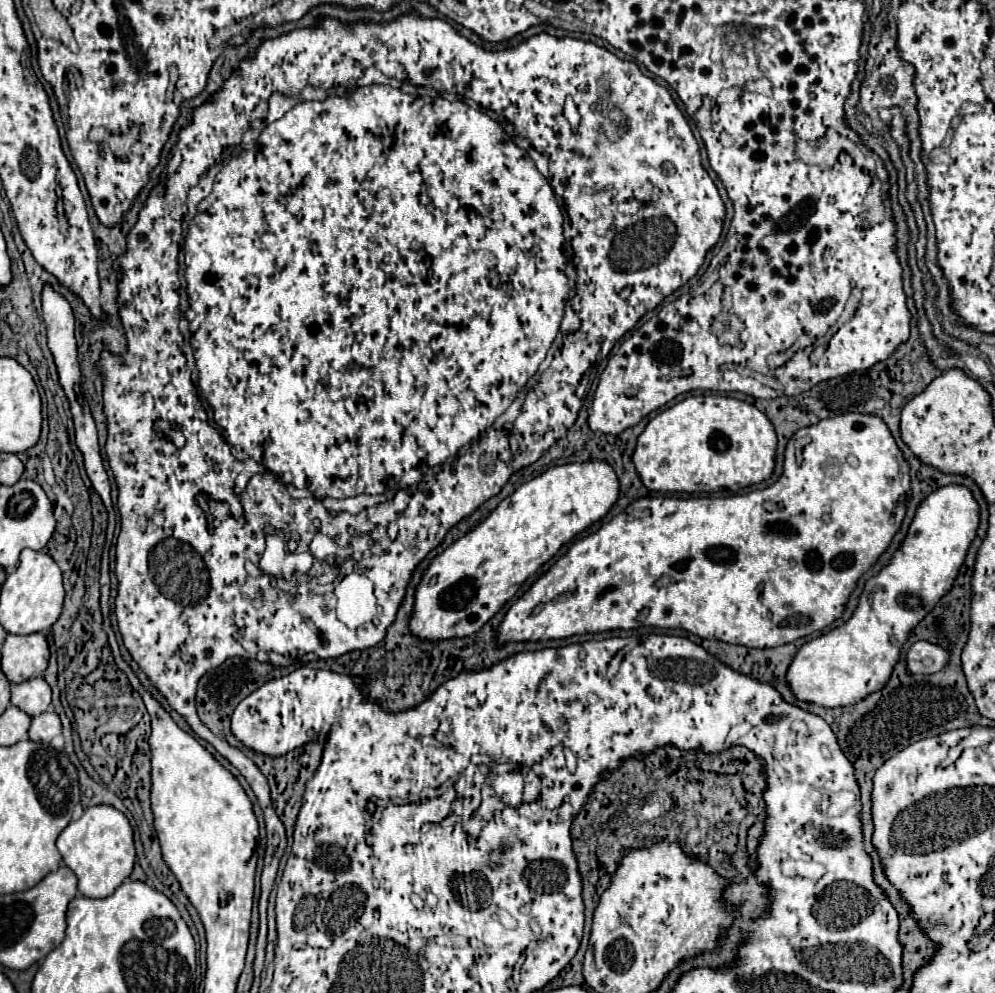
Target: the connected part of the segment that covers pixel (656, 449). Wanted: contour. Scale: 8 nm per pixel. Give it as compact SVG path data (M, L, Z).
M691 395L653 417L639 435L633 463L643 485L663 493L737 493L771 477L777 433L751 403L725 395Z

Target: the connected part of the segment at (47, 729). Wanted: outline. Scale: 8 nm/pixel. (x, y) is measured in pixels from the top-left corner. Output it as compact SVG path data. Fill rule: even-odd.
M53 709L33 717L29 727L29 739L37 743L49 743L59 733L61 733L61 719Z

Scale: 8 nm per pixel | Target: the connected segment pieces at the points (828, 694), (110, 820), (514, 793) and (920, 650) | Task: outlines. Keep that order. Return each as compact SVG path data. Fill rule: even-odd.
M947 485L931 493L919 505L909 535L891 563L867 581L853 617L831 633L805 643L795 655L787 681L797 699L821 707L847 707L885 687L913 627L953 587L977 529L979 503L969 487Z
M95 805L85 809L83 817L71 821L57 839L57 849L65 865L77 875L79 891L91 899L103 899L131 875L135 865L135 841L129 819L111 805Z
M509 771L505 775L491 777L489 783L495 787L497 795L511 807L517 807L523 799L523 773L521 771Z
M917 641L907 653L907 667L911 673L937 673L945 667L947 661L949 649L929 641Z

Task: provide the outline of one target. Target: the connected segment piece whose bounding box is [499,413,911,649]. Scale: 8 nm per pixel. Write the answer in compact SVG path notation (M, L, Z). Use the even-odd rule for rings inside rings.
M843 413L829 419L819 421L817 425L799 429L787 449L785 449L785 471L777 483L761 491L749 491L743 495L731 497L641 497L631 503L623 513L613 517L607 525L603 525L597 533L587 535L585 539L573 543L569 551L545 573L541 575L533 587L517 599L507 611L501 627L499 639L505 641L539 641L539 639L565 639L581 633L601 633L609 629L637 629L641 625L647 627L679 627L701 639L717 639L733 645L745 645L755 649L779 647L811 635L815 631L825 629L835 619L843 615L843 609L857 587L859 577L869 571L883 551L891 545L895 533L901 529L907 507L905 499L911 493L911 475L909 463L905 461L901 449L897 447L887 423L877 415L861 415L861 413Z

